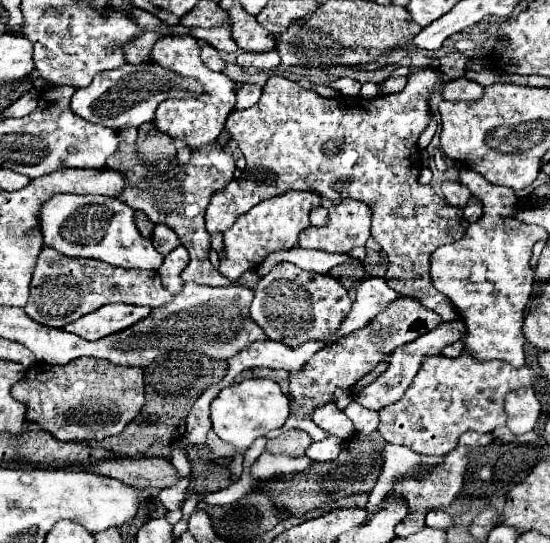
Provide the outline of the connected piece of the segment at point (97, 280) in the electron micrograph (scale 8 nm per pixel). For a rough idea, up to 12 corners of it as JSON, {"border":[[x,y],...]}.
{"border":[[44,247],[26,315],[64,327],[106,303],[160,307],[156,271]]}

